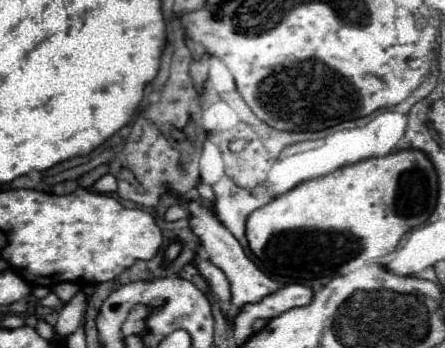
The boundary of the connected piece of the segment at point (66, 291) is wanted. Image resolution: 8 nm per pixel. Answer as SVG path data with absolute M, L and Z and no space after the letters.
M59 283L53 291L61 299L61 303L67 303L73 299L73 295L79 291L79 287L75 283Z

